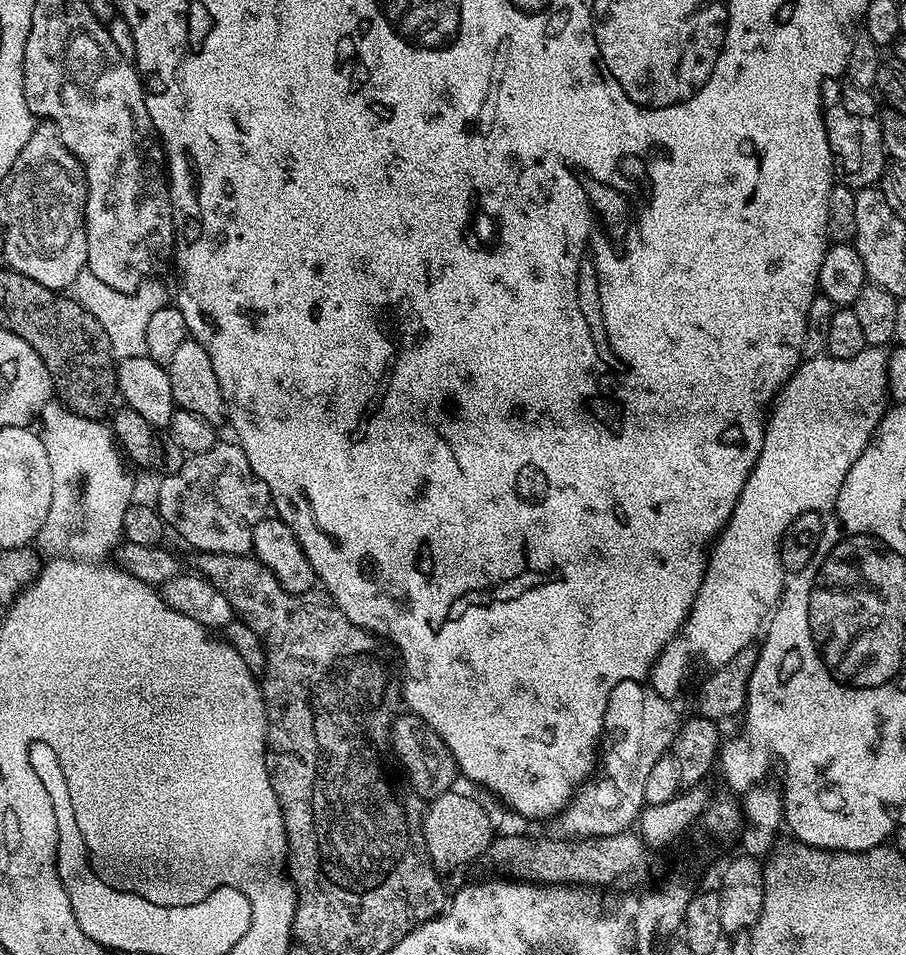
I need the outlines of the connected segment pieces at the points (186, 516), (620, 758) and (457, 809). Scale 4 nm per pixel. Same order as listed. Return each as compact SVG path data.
M217 442L210 450L202 454L188 456L176 472L169 472L163 477L160 489L156 492L155 507L160 519L169 529L172 528L189 544L196 548L197 553L221 552L235 556L247 556L252 552L252 531L260 520L265 519L270 508L268 487L254 474L246 454L240 449L239 443L224 444Z
M619 680L610 690L608 705L604 715L604 731L606 739L602 744L602 768L604 773L593 775L576 789L575 796L567 808L555 817L555 835L560 838L595 838L597 836L617 836L619 832L627 832L633 827L640 808L645 807L644 791L646 777L658 758L671 749L674 738L682 723L682 716L676 713L677 705L673 701L662 698L647 683L638 680Z
M449 790L427 801L428 809L422 812L424 845L433 868L441 874L452 872L463 864L472 864L483 857L494 839L492 820L488 812L476 800L459 796L456 790Z

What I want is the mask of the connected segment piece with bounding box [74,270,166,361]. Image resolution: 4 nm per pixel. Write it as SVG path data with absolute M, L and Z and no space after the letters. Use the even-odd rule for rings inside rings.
M87 270L78 274L74 288L78 293L78 299L86 310L95 312L97 318L102 322L102 330L106 330L106 338L110 338L113 357L117 361L126 358L138 358L148 355L146 350L146 322L150 322L150 314L154 310L165 307L164 288L155 279L149 278L143 284L139 284L135 292L119 292L110 290L106 282L96 278L92 272Z

